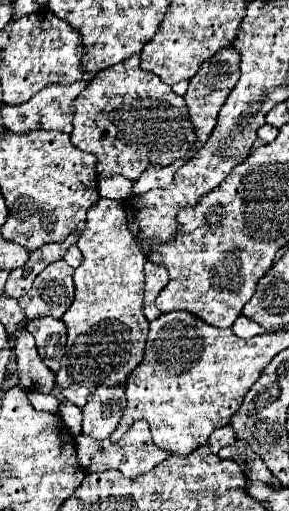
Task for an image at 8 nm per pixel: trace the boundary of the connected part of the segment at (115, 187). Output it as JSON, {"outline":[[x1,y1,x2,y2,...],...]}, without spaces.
{"outline":[[122,175,100,177,98,179,98,193,100,193,100,197,114,199,114,201,122,201,122,199,130,197,132,183,126,177,122,177]]}

